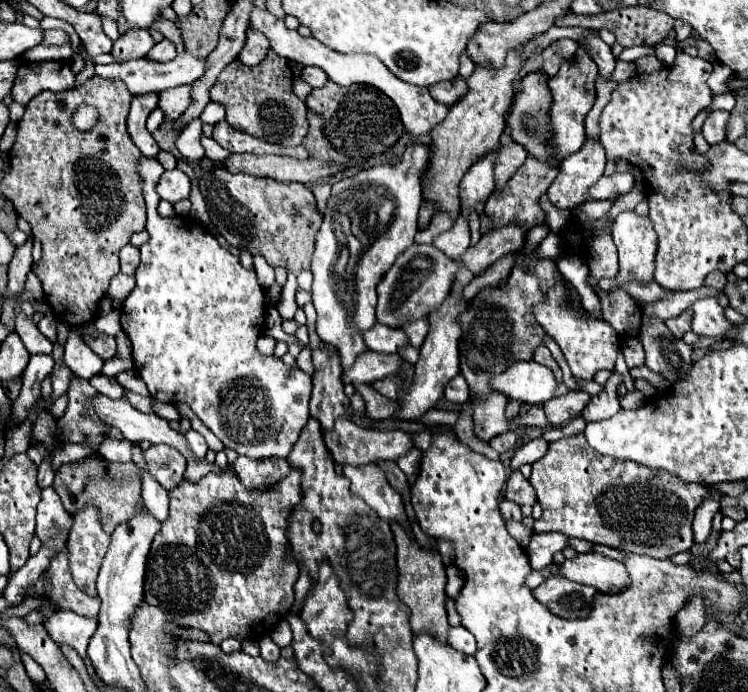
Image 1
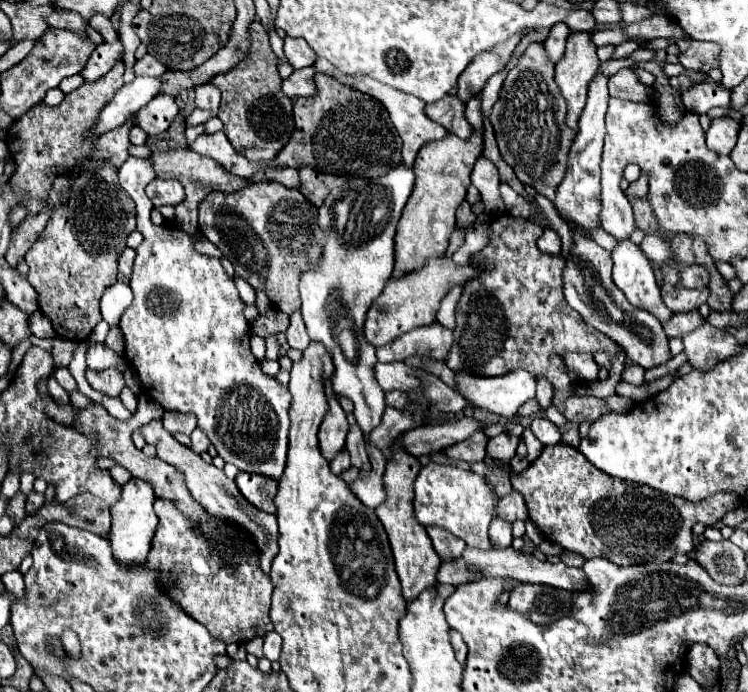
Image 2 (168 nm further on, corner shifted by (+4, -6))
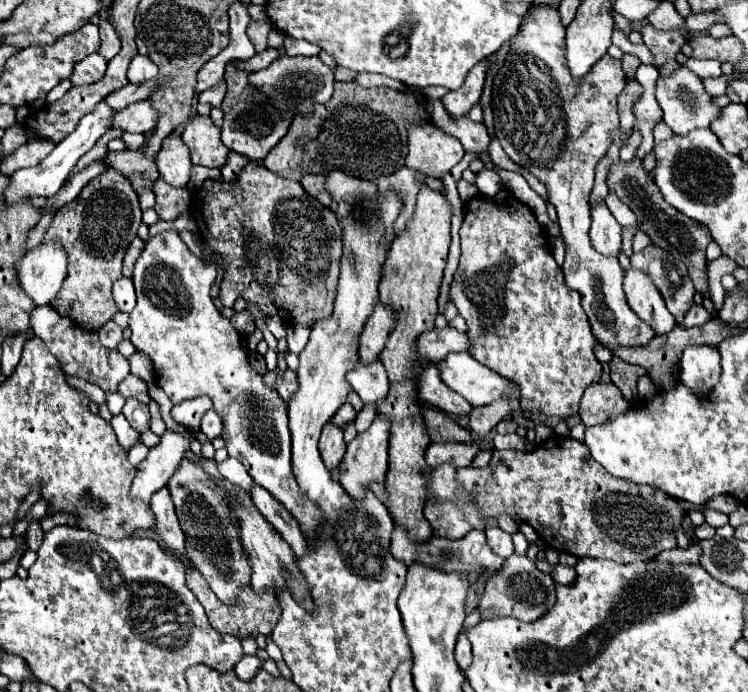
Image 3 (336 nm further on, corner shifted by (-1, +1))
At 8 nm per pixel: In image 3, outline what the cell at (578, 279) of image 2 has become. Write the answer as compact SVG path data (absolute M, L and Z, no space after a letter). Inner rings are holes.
M531 4L527 10L529 18L523 18L519 24L519 32L509 40L511 48L507 52L505 64L497 72L493 80L493 114L495 114L495 134L501 140L505 154L519 166L529 168L549 192L549 202L555 206L559 214L561 234L565 238L567 254L563 264L565 282L571 290L581 294L581 306L589 318L591 332L599 344L613 350L619 346L645 346L655 332L641 324L641 320L627 308L627 300L623 296L623 268L617 258L603 256L591 248L589 226L589 194L593 190L593 176L597 162L607 154L611 146L611 136L619 126L617 116L617 96L625 88L625 72L621 68L621 60L605 54L581 80L575 80L565 62L565 26L561 22L559 10L553 10L543 4Z

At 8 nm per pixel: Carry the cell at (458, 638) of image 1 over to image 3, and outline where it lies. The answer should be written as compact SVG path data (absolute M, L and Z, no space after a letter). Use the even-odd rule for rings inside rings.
M459 636L459 640L457 640L457 646L455 646L455 662L457 662L457 666L459 666L459 670L461 672L465 672L467 668L469 668L469 664L471 664L471 644L469 644L469 640L467 640L467 636Z

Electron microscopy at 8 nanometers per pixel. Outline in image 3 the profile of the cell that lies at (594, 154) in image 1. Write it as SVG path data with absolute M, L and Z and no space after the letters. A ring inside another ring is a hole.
M597 202L591 208L591 246L605 256L621 254L621 226L605 206L605 202Z

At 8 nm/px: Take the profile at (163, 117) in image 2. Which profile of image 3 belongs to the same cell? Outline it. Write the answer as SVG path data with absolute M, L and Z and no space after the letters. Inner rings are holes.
M139 100L139 102L135 102L123 110L117 110L113 114L109 130L117 128L123 132L149 134L155 128L155 122L157 122L157 112L149 104L149 100Z

